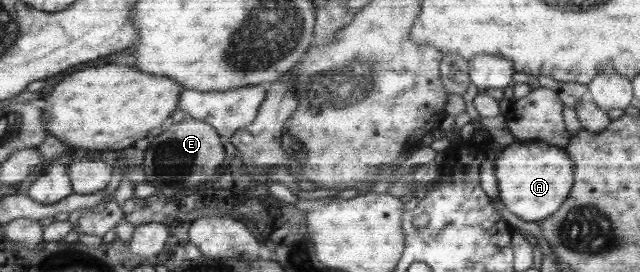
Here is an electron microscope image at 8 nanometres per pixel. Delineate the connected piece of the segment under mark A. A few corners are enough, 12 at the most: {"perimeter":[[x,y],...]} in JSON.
{"perimeter":[[542,140],[498,151],[500,199],[525,222],[554,215],[574,162]]}

